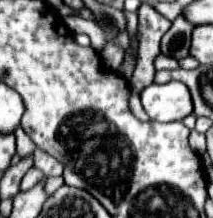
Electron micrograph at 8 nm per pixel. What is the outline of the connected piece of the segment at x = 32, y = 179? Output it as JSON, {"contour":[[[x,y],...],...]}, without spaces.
{"contour":[[[32,167],[32,169],[24,175],[24,179],[22,179],[22,183],[20,183],[20,191],[28,191],[28,189],[34,187],[42,177],[44,177],[42,171],[38,171],[36,167]]]}

